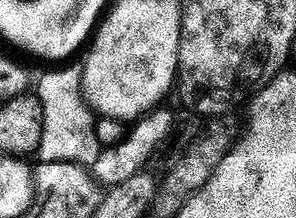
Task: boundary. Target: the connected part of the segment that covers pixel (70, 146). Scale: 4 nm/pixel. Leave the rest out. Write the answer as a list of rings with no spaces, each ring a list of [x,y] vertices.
[[[73,62],[59,65],[56,70],[44,73],[34,84],[34,94],[43,107],[42,135],[36,148],[37,159],[44,163],[70,161],[90,166],[96,157],[95,147],[88,142],[87,135],[92,128],[94,114],[80,95],[82,66]]]

